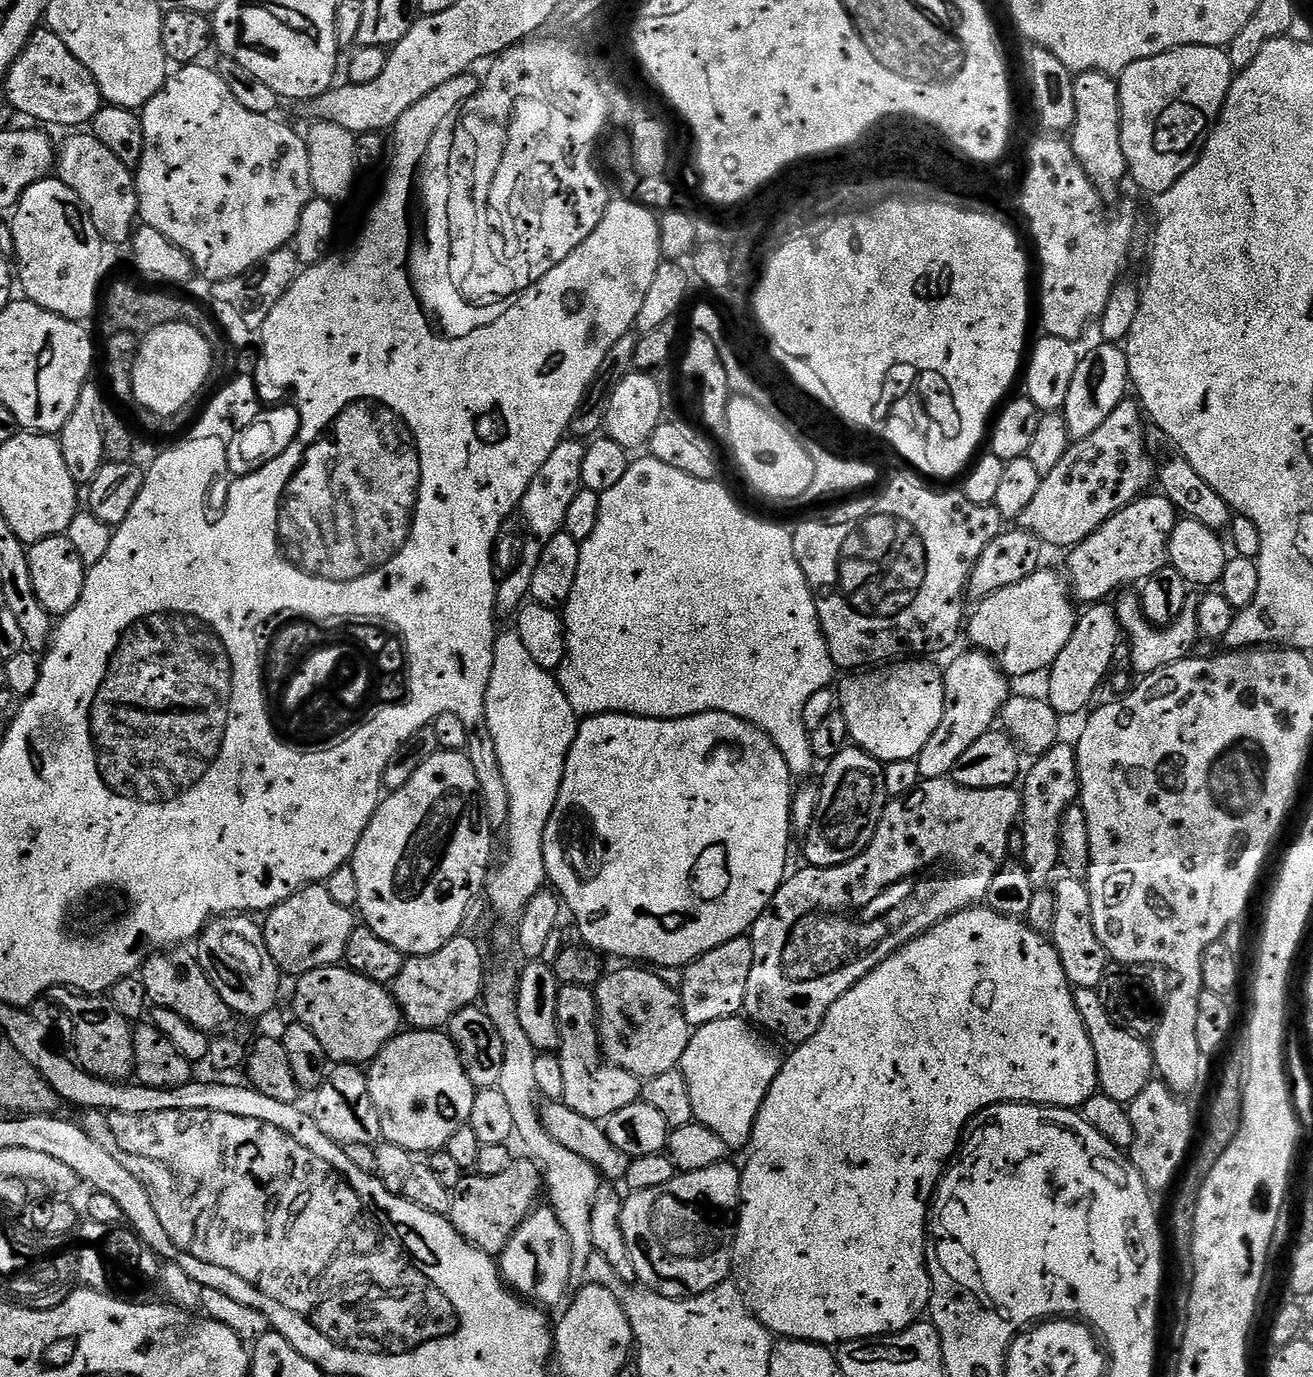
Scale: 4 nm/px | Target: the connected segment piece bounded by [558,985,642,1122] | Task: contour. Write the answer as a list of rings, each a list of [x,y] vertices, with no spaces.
[[[563,985],[558,994],[558,1022],[560,1023],[560,1046],[558,1055],[564,1071],[566,1094],[562,1103],[570,1110],[582,1114],[582,1118],[590,1118],[597,1122],[608,1119],[610,1114],[618,1114],[626,1106],[637,1103],[642,1096],[640,1077],[614,1066],[604,1057],[600,1049],[600,1026],[596,1011],[596,993],[591,987],[582,985]]]

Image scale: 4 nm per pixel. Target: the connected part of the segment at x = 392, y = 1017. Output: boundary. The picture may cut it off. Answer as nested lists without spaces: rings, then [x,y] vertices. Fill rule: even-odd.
[[[347,966],[310,970],[295,984],[295,1019],[314,1030],[314,1036],[322,1042],[322,1050],[326,1050],[333,1065],[367,1065],[401,1031],[402,1013],[395,995],[385,985]]]

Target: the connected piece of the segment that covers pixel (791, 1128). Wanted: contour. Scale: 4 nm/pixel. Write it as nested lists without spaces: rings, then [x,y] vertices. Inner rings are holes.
[[[987,906],[967,908],[950,918],[934,925],[929,932],[923,932],[918,938],[914,938],[909,944],[903,944],[894,954],[887,956],[881,964],[870,974],[866,974],[826,1014],[822,1026],[818,1026],[815,1034],[805,1044],[797,1044],[791,1049],[792,1053],[780,1065],[780,1072],[774,1078],[762,1106],[758,1110],[758,1118],[754,1122],[750,1149],[752,1153],[748,1161],[742,1164],[740,1173],[740,1211],[736,1221],[736,1241],[732,1244],[732,1266],[734,1269],[734,1280],[752,1314],[768,1329],[776,1338],[787,1338],[789,1340],[809,1340],[815,1344],[825,1346],[839,1346],[847,1340],[862,1340],[870,1336],[890,1336],[893,1332],[906,1330],[912,1324],[921,1319],[920,1315],[928,1312],[928,1304],[932,1301],[932,1276],[928,1272],[928,1248],[926,1245],[930,1240],[930,1205],[936,1195],[936,1189],[946,1171],[946,1165],[957,1155],[962,1143],[962,1137],[969,1127],[973,1116],[981,1112],[983,1108],[989,1108],[995,1104],[1042,1104],[1054,1108],[1071,1108],[1073,1110],[1083,1109],[1084,1103],[1094,1095],[1097,1095],[1098,1085],[1096,1082],[1096,1059],[1094,1048],[1090,1038],[1086,1034],[1086,1026],[1078,1014],[1078,1006],[1074,989],[1066,978],[1066,970],[1062,970],[1060,956],[1056,953],[1051,939],[1047,935],[1035,932],[1029,928],[1023,919],[1003,916]]]

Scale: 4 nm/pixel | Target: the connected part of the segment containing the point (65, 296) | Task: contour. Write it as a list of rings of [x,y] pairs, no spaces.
[[[59,178],[40,180],[22,194],[11,216],[10,225],[16,243],[14,260],[18,265],[19,287],[20,284],[24,287],[23,295],[62,318],[88,322],[88,319],[96,312],[96,299],[100,296],[100,279],[104,276],[106,242],[98,234],[90,214],[84,209],[80,195],[72,192],[70,186],[63,184]]]

